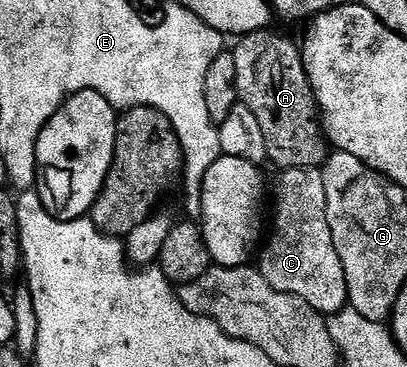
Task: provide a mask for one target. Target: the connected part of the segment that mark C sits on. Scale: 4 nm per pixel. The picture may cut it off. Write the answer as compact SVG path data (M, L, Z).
M285 167L279 174L276 224L259 252L258 269L274 289L298 297L318 314L331 317L345 310L349 302L346 269L342 269L342 257L334 249L334 237L330 237L330 221L326 217L324 172L318 167Z

